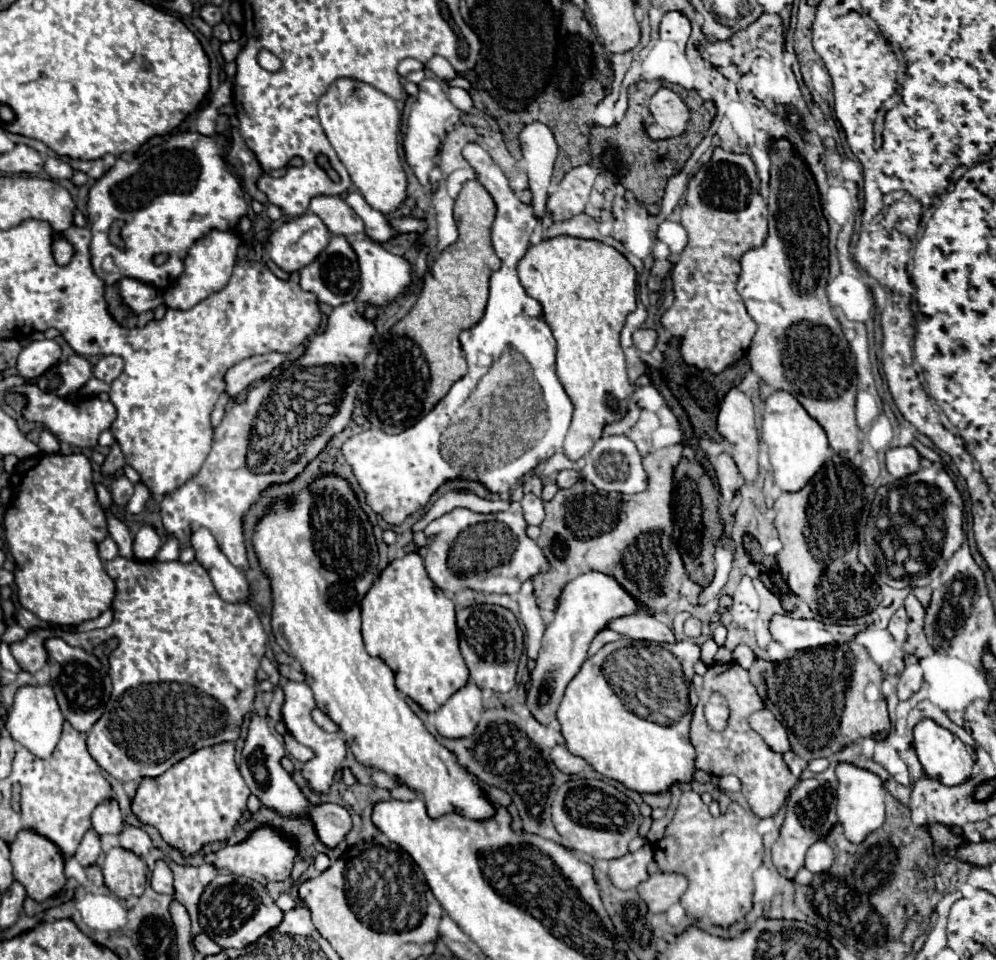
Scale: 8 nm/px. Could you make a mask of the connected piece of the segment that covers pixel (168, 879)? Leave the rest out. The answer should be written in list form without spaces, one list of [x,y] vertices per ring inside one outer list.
[[[156,862],[156,868],[152,872],[152,888],[156,892],[164,892],[164,894],[172,894],[174,892],[172,872],[170,872],[166,862]]]

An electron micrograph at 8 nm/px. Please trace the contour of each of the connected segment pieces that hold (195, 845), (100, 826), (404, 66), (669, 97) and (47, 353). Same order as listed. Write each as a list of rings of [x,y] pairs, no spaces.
[[[222,742],[206,750],[196,750],[158,778],[142,778],[132,800],[132,812],[142,824],[154,826],[162,840],[178,848],[184,856],[198,854],[206,844],[228,840],[234,834],[250,796],[234,754],[234,744]]]
[[[116,800],[98,806],[92,812],[92,830],[102,838],[106,834],[114,834],[118,836],[124,830],[124,820],[120,816],[120,808],[116,804]]]
[[[406,58],[406,60],[402,60],[402,62],[398,64],[398,74],[400,74],[400,76],[406,76],[408,72],[422,70],[422,68],[424,68],[422,62],[418,62],[418,60],[414,60],[414,58]]]
[[[660,88],[652,96],[648,110],[654,116],[654,122],[646,128],[650,138],[678,136],[682,134],[682,130],[686,130],[686,124],[690,120],[690,110],[682,102],[682,98],[668,88]]]
[[[40,340],[30,342],[24,346],[24,350],[18,356],[18,374],[26,380],[36,380],[42,376],[50,366],[54,366],[60,360],[60,346],[54,340]]]

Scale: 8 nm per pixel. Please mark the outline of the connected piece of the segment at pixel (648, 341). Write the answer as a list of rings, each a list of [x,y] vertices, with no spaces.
[[[640,328],[632,334],[632,340],[634,340],[636,348],[642,350],[642,352],[652,352],[652,348],[656,346],[656,338],[658,338],[656,330],[642,330]]]

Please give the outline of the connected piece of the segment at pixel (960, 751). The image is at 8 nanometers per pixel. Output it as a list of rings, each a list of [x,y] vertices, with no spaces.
[[[922,720],[914,728],[914,750],[918,754],[918,760],[924,768],[924,772],[930,778],[934,778],[946,786],[958,786],[964,780],[968,780],[972,764],[974,764],[974,752],[958,736],[954,736],[950,730],[938,726],[934,720]]]

